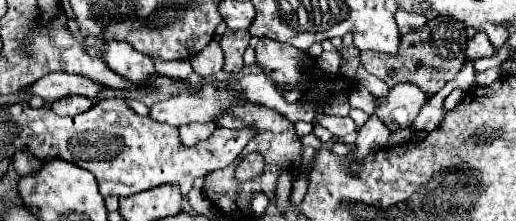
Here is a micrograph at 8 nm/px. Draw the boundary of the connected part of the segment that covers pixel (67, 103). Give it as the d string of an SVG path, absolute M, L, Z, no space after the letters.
M62 97L62 99L58 99L58 101L54 101L52 103L52 111L56 113L56 115L78 115L78 113L82 113L82 111L88 111L92 105L94 105L96 101L94 99L90 99L90 97Z

